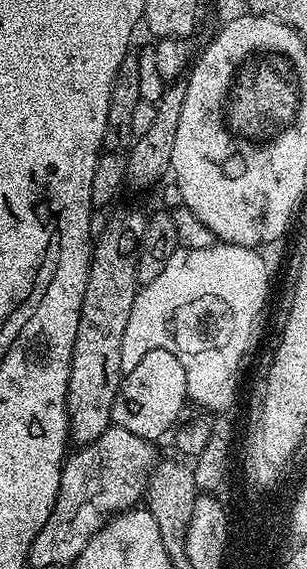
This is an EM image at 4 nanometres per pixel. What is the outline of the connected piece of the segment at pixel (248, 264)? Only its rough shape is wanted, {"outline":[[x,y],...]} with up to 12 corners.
{"outline":[[176,248],[133,299],[121,367],[164,348],[230,410],[271,277],[262,252]]}

